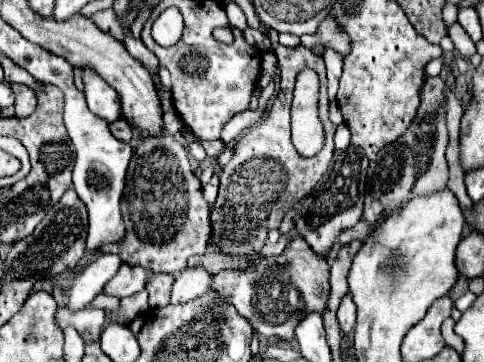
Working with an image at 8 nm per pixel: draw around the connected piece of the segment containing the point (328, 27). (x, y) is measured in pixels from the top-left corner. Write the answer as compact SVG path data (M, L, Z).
M327 17L317 33L313 35L302 35L300 37L301 44L309 49L313 48L315 45L321 45L323 49L335 49L339 53L347 53L349 51L349 43L347 43L347 35L343 35L343 29L331 19Z

